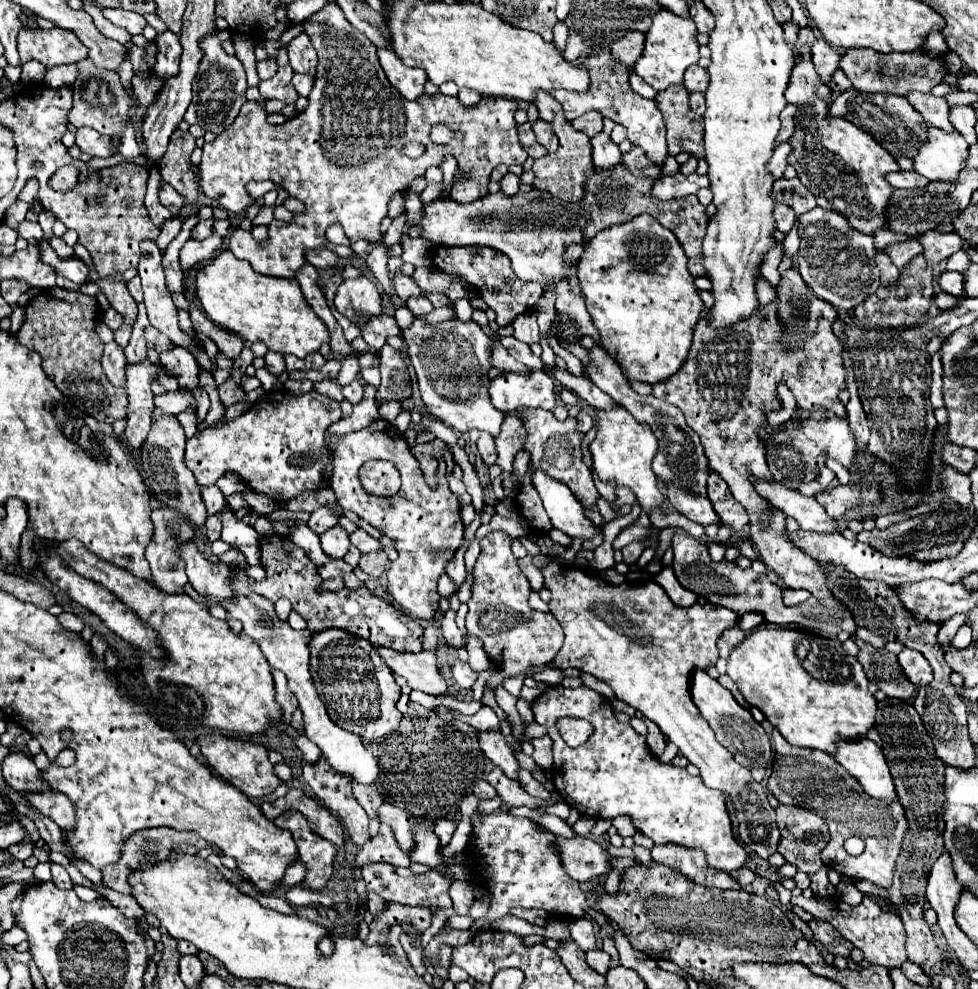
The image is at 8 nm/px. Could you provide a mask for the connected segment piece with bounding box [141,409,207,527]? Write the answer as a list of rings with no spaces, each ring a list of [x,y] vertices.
[[[161,409],[153,411],[153,425],[147,441],[141,447],[141,469],[143,469],[143,479],[151,487],[155,499],[165,507],[177,509],[183,513],[183,517],[193,525],[193,527],[203,527],[207,519],[207,509],[201,501],[197,481],[193,473],[185,467],[183,463],[183,453],[185,453],[185,433],[183,427],[179,425],[175,415],[167,415]]]

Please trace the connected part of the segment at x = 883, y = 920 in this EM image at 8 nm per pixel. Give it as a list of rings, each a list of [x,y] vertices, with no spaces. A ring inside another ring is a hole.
[[[791,897],[791,903],[797,905],[799,909],[811,913],[813,917],[829,921],[847,941],[851,941],[857,949],[863,951],[865,959],[873,965],[883,965],[885,969],[895,969],[901,967],[907,961],[905,953],[905,929],[897,913],[893,911],[883,911],[871,897],[863,897],[859,905],[849,905],[841,901],[839,897]]]

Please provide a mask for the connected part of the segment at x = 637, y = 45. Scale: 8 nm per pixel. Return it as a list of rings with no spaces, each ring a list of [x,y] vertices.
[[[629,31],[625,37],[617,39],[611,47],[611,55],[615,63],[623,63],[627,69],[631,69],[641,57],[643,43],[645,43],[645,35],[639,31]]]

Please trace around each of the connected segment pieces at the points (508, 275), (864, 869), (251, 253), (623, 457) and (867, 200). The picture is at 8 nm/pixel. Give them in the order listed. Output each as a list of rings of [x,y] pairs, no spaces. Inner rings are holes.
[[[437,247],[433,265],[445,273],[463,277],[467,283],[477,287],[481,299],[497,313],[497,323],[501,327],[509,325],[517,315],[531,311],[543,289],[539,283],[523,283],[511,269],[507,255],[491,247]]]
[[[773,729],[773,747],[775,747],[775,763],[773,773],[767,781],[767,789],[779,803],[797,805],[803,809],[811,809],[817,815],[827,815],[827,825],[831,833],[829,845],[821,851],[821,859],[825,865],[835,869],[837,873],[851,879],[867,879],[877,887],[891,887],[891,879],[895,873],[895,859],[899,857],[903,837],[909,829],[905,811],[897,799],[893,803],[879,803],[871,799],[857,779],[847,775],[847,771],[835,763],[835,759],[817,749],[803,749],[789,745],[777,729]],[[857,835],[865,841],[865,851],[857,857],[849,855],[843,847],[847,837]]]
[[[327,3],[319,13],[311,15],[305,23],[305,33],[309,35],[317,55],[317,75],[315,85],[309,93],[309,105],[305,111],[297,113],[295,117],[287,119],[283,125],[267,123],[265,107],[247,101],[241,107],[235,123],[217,135],[211,143],[203,145],[203,159],[199,163],[199,185],[201,191],[215,199],[227,211],[241,211],[249,205],[249,195],[245,191],[247,181],[273,181],[275,185],[283,187],[291,197],[299,199],[305,205],[303,213],[293,213],[291,221],[271,221],[269,223],[269,237],[265,241],[257,241],[250,232],[241,228],[233,229],[229,238],[229,251],[235,253],[239,259],[247,259],[253,269],[261,275],[273,275],[283,279],[295,279],[295,273],[307,263],[305,253],[313,249],[325,249],[327,237],[325,231],[331,223],[341,223],[345,235],[351,243],[359,239],[367,239],[369,243],[377,243],[379,223],[387,217],[389,199],[397,191],[407,191],[411,183],[421,177],[427,167],[441,165],[445,155],[453,155],[459,163],[459,171],[463,171],[463,179],[457,179],[451,187],[451,199],[457,203],[471,203],[473,199],[481,199],[487,195],[489,175],[493,167],[505,165],[523,165],[527,159],[525,149],[517,139],[517,123],[513,113],[517,111],[517,103],[511,99],[481,99],[475,107],[465,107],[457,101],[457,97],[447,97],[437,93],[433,97],[421,95],[419,99],[405,99],[399,91],[383,77],[383,69],[377,59],[377,47],[355,27],[349,25],[343,11]],[[443,123],[451,131],[461,133],[461,139],[453,139],[447,145],[435,145],[431,141],[431,127]],[[409,141],[423,143],[427,153],[417,159],[411,159],[401,153],[403,145]]]
[[[623,407],[611,411],[597,411],[597,427],[599,433],[589,445],[589,451],[593,455],[593,471],[597,471],[599,479],[603,483],[615,481],[617,487],[629,487],[645,513],[659,509],[665,497],[657,487],[657,477],[651,469],[651,461],[657,453],[657,439],[651,433],[651,427],[637,423],[635,417]]]
[[[803,47],[801,51],[797,51],[797,55],[799,55],[799,59],[791,71],[791,79],[789,79],[789,85],[785,91],[787,103],[797,105],[797,127],[791,137],[793,153],[789,157],[789,165],[793,165],[797,169],[801,183],[805,187],[809,187],[809,191],[817,197],[819,207],[843,215],[855,229],[859,229],[865,235],[873,235],[877,229],[887,229],[887,223],[883,223],[883,215],[887,215],[887,201],[891,199],[893,187],[887,183],[885,175],[891,171],[901,171],[901,167],[897,165],[895,157],[889,151],[885,151],[871,135],[867,135],[853,123],[835,119],[835,117],[829,121],[825,119],[829,99],[823,99],[823,93],[831,93],[831,91],[829,91],[829,87],[823,87],[819,75],[815,73],[813,63],[811,63],[811,51],[807,47]]]

